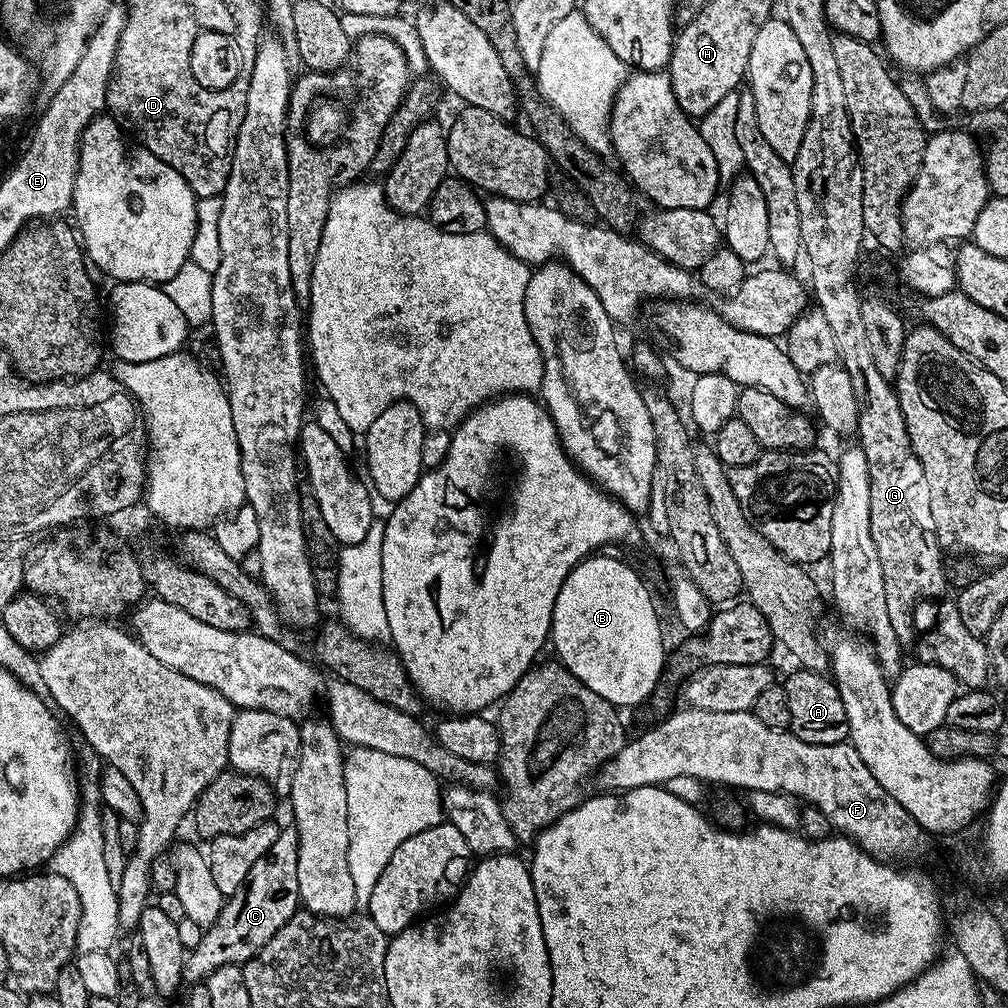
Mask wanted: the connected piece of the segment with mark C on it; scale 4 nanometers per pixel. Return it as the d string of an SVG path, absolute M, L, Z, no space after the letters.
M284 826L281 827L274 846L270 846L270 850L266 850L266 854L262 854L262 858L258 858L258 862L254 862L254 867L250 870L250 874L246 874L246 882L242 887L233 896L225 899L216 921L212 923L211 927L203 929L203 936L198 946L191 948L185 955L183 979L188 982L204 982L207 981L211 972L222 966L247 964L260 953L262 946L266 946L266 942L270 942L270 938L274 938L274 934L278 934L278 930L282 930L282 926L286 926L286 922L290 922L290 918L300 907L298 830L295 826Z

